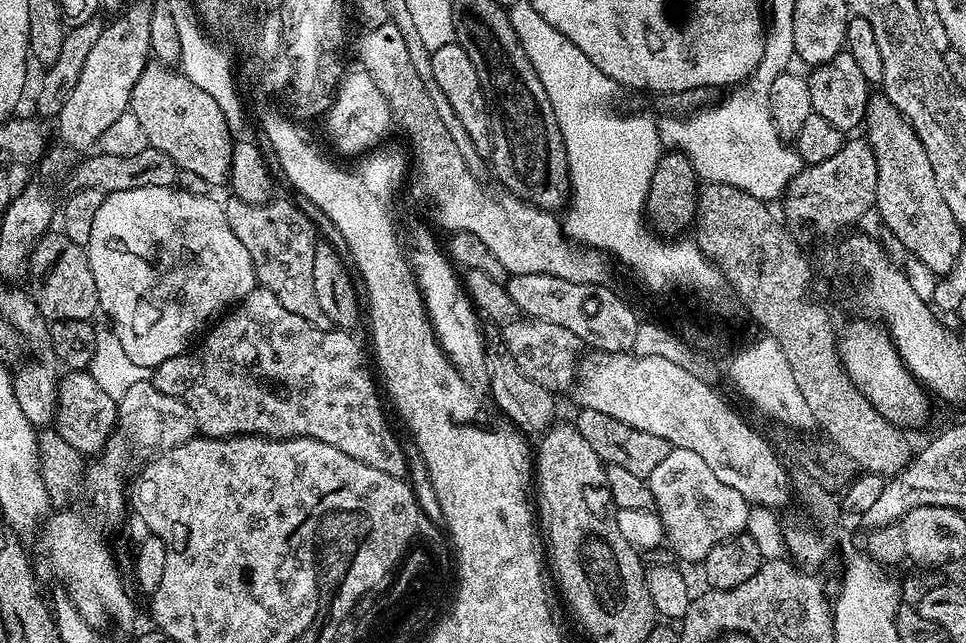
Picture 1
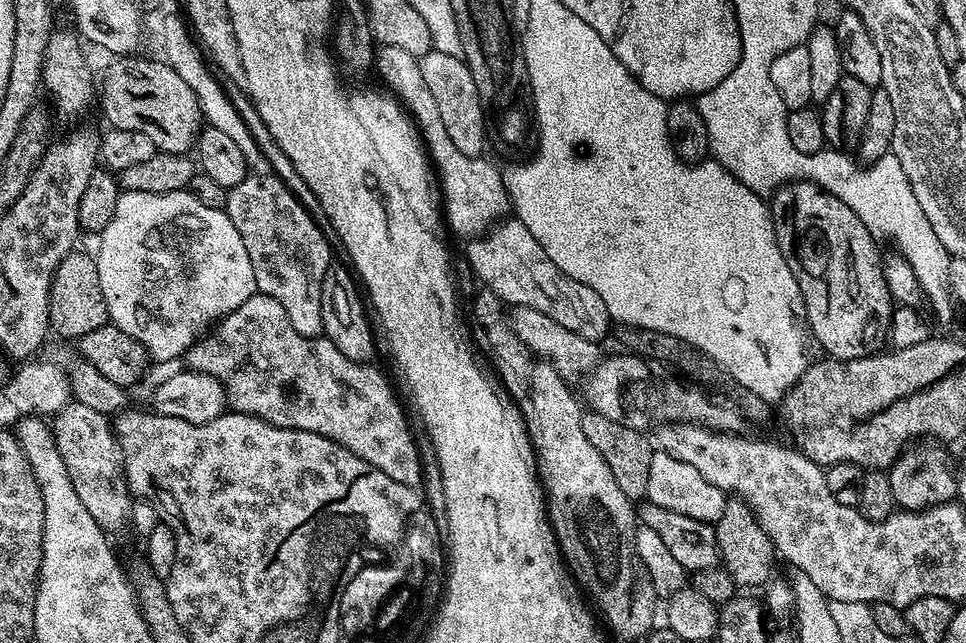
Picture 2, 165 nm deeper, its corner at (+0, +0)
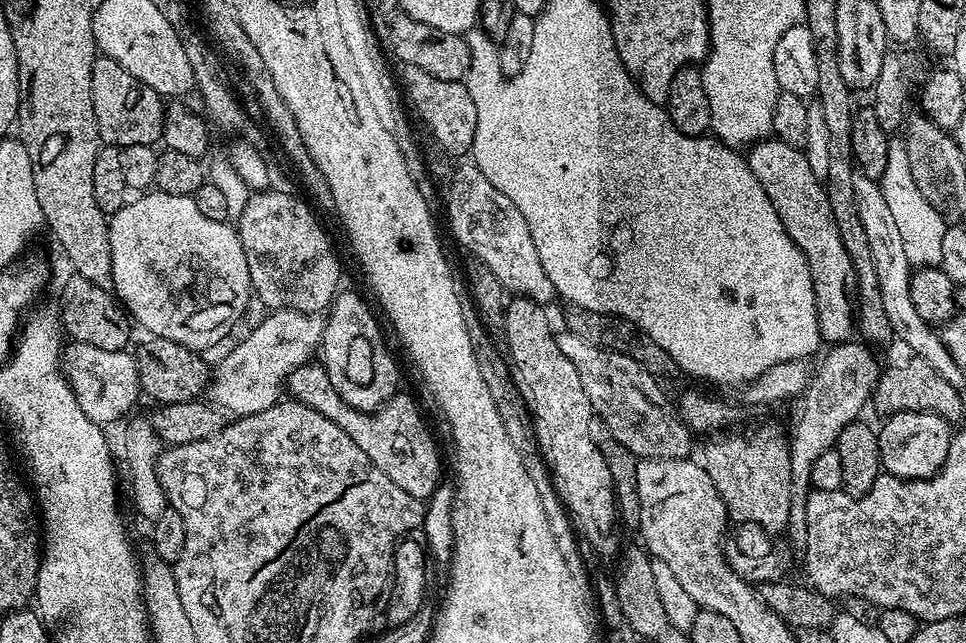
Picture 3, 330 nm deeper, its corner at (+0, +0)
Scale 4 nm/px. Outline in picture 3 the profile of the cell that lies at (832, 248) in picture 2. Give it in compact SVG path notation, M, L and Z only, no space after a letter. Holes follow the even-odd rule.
M775 138L760 140L747 149L746 159L754 178L762 182L762 190L770 194L786 234L802 250L810 266L810 278L814 282L816 313L820 327L820 339L829 345L847 341L854 332L854 304L844 297L844 287L855 289L856 275L850 262L850 254L842 244L834 213L830 210L830 198L824 189L824 180L810 170L810 162L803 150Z

